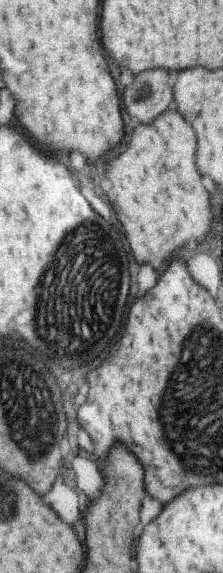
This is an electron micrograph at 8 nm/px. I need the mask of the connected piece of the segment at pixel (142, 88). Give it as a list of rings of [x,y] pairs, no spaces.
[[[163,70],[141,72],[123,90],[123,106],[139,124],[151,124],[172,106],[171,76]]]

